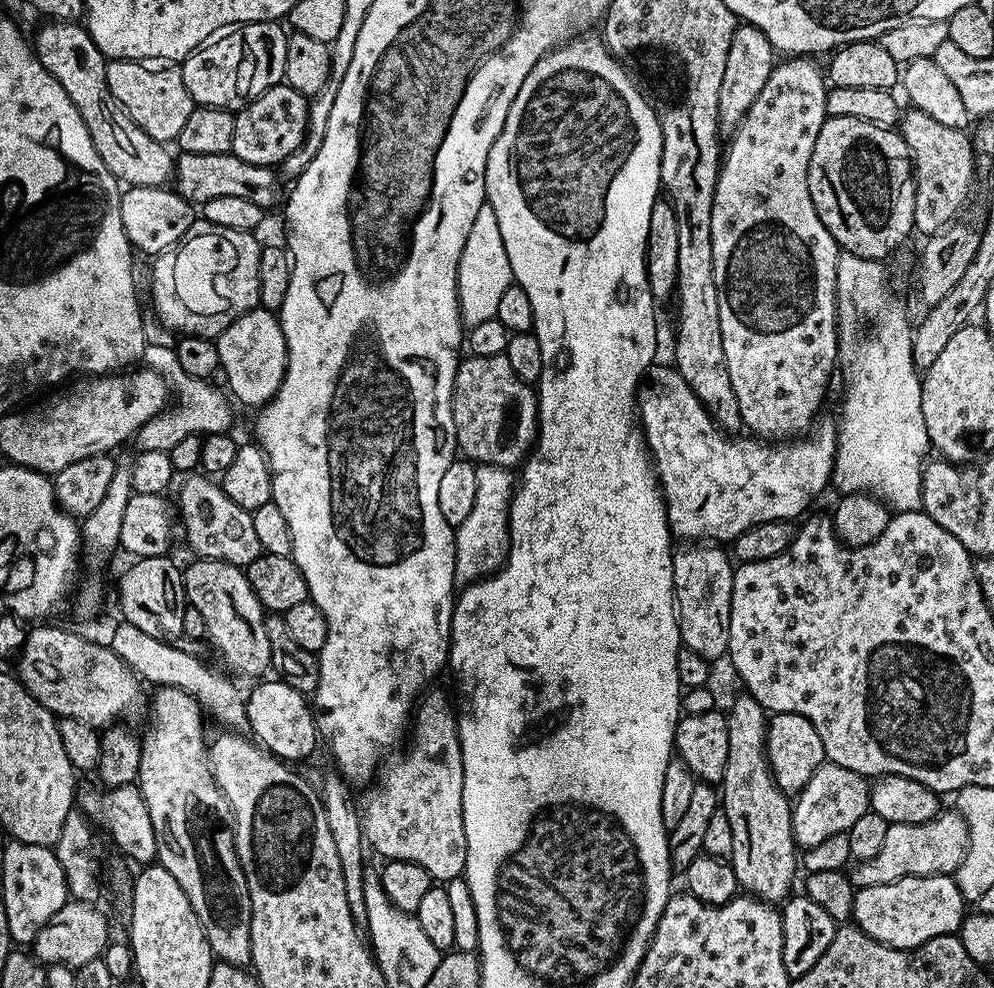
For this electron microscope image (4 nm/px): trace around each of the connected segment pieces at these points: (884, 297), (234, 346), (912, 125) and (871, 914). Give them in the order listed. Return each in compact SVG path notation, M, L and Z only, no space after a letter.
M847 254L841 255L836 271L836 359L839 367L844 368L844 401L840 404L840 416L836 426L836 457L832 466L831 487L837 488L837 493L851 494L862 492L871 494L877 500L888 505L893 513L914 512L921 507L920 495L922 494L922 474L926 457L930 452L928 435L926 434L926 418L922 414L922 390L920 382L921 373L918 371L912 358L913 321L908 321L908 312L904 309L902 301L898 300L888 286L888 272L885 265L879 260L858 258Z
M251 308L230 326L226 326L226 330L222 330L215 341L222 376L228 379L227 391L244 404L267 404L282 386L288 365L288 347L282 334L279 315L269 308Z
M914 107L901 115L898 131L912 155L912 177L916 180L913 229L923 234L938 232L959 217L956 215L963 210L972 192L972 179L978 175L969 133L963 128L942 126L942 122Z
M911 876L886 886L861 888L854 898L852 920L867 936L892 948L918 948L930 938L959 933L966 901L952 876Z

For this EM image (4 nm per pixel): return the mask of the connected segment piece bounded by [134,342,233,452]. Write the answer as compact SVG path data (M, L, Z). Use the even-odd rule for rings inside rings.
M145 343L142 360L147 367L157 372L170 385L174 393L174 403L159 416L143 424L136 432L134 444L137 444L135 447L139 451L169 452L174 442L182 442L182 438L187 436L200 436L201 434L218 436L229 431L228 427L232 424L233 401L226 395L223 387L215 388L212 380L190 378L190 374L186 374L186 370L178 366L175 347L168 345L167 348L164 344Z

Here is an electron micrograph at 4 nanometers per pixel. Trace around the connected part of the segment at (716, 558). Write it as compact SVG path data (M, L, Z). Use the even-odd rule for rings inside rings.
M700 542L695 546L684 546L672 557L672 590L676 602L676 611L680 622L680 639L683 647L694 650L709 662L716 662L728 651L730 642L730 606L732 605L732 573L733 561L729 553L724 553L720 546L708 542Z

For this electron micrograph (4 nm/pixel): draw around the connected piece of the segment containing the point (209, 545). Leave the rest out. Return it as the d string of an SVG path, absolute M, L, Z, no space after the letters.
M188 474L183 480L178 516L184 519L184 536L197 552L195 555L206 560L226 562L241 570L247 569L248 564L262 554L252 512L236 505L227 493L221 491L221 485L211 475Z

